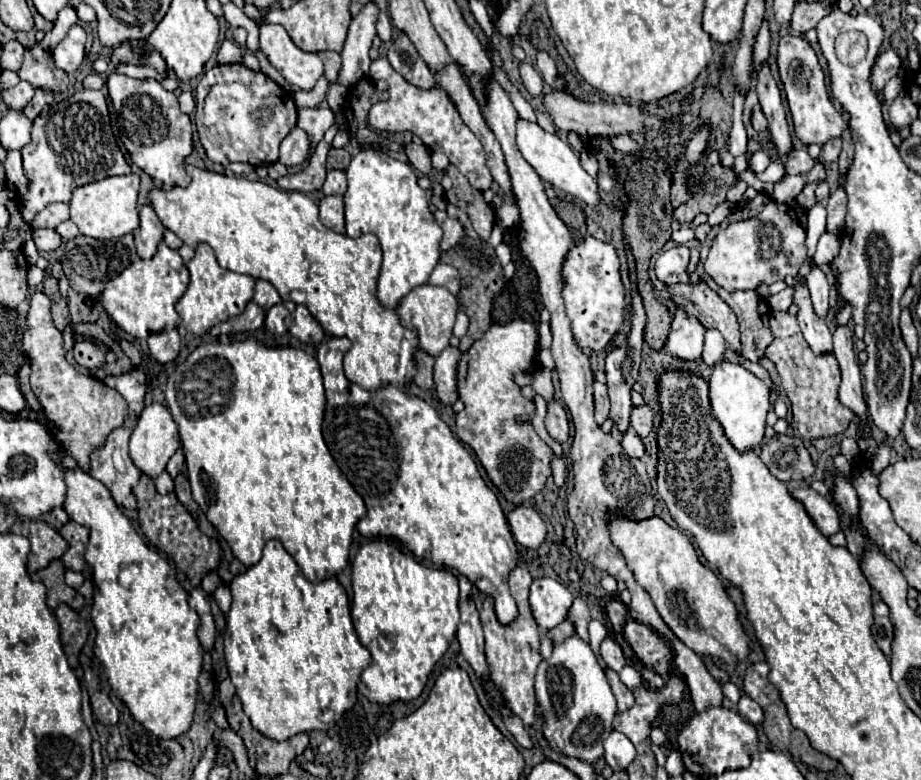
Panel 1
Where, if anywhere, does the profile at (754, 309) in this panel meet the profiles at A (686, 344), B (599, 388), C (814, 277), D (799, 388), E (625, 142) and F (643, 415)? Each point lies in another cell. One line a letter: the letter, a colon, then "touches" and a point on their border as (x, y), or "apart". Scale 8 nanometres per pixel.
A: apart
B: apart
C: apart
D: touches (770, 330)
E: apart
F: apart

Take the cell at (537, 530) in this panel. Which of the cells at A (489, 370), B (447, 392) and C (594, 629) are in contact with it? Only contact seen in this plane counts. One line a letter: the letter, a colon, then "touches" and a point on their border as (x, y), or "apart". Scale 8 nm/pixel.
A: touches (522, 504)
B: apart
C: apart

